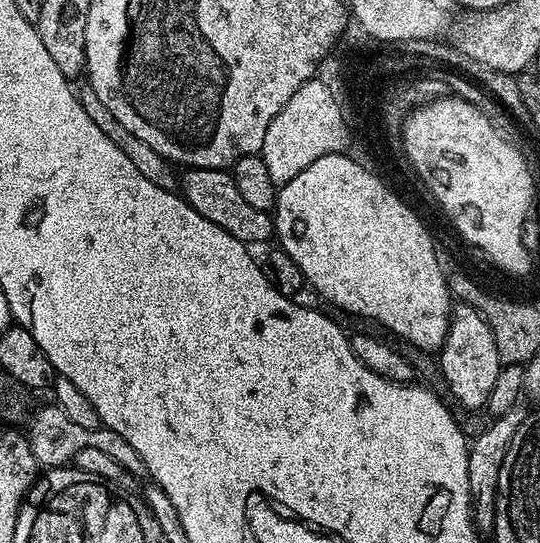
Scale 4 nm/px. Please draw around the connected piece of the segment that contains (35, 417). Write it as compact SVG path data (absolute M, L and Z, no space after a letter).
M50 403L44 408L36 407L30 413L29 423L25 428L27 441L33 450L33 458L40 469L66 468L74 461L78 452L92 448L109 454L109 458L113 458L113 462L120 464L132 476L139 478L144 475L145 469L137 450L133 450L133 446L129 446L129 442L125 442L125 438L121 438L121 434L102 426L98 428L77 426L77 422L73 422L73 418L69 418L69 414L65 414L65 410L60 408L58 403Z

